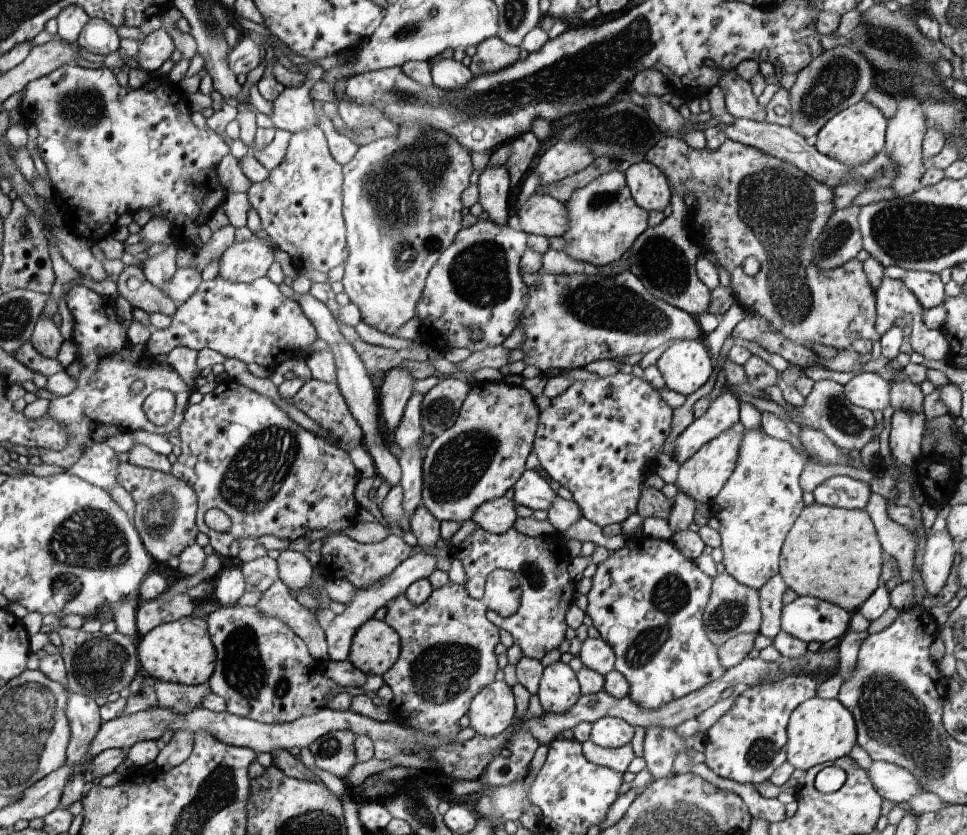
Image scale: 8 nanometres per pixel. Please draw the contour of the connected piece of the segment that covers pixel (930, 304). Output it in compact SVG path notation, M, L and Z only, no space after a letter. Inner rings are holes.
M908 269L901 280L916 296L923 309L930 309L943 304L945 285L939 274Z

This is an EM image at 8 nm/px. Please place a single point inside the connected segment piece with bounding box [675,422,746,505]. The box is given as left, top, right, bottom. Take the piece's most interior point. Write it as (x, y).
(703, 477)

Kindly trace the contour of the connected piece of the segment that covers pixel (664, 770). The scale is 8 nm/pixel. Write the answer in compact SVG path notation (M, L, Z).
M647 729L644 738L644 759L648 771L655 779L668 779L674 775L673 763L680 752L687 752L691 740L674 736L672 732Z

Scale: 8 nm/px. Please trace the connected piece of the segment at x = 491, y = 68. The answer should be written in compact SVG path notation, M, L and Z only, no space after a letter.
M498 36L488 38L477 46L469 68L474 76L490 75L519 61L521 50L502 41Z

